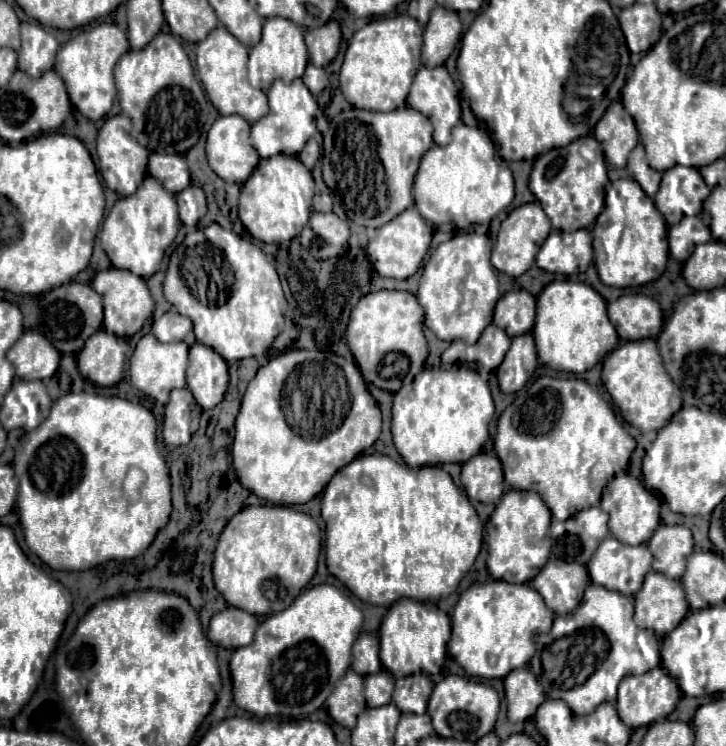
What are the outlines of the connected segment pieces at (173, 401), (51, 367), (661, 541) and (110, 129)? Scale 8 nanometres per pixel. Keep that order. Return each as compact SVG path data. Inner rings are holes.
M176 389L170 393L170 403L166 405L162 437L168 447L186 445L198 429L202 407L196 403L188 389Z
M24 331L24 335L8 351L10 363L16 367L16 377L24 381L50 379L56 374L60 353L38 331Z
M660 525L648 547L654 555L652 569L668 575L670 579L680 579L688 557L694 551L692 531L684 525Z
M114 115L104 123L104 127L98 131L98 139L96 139L102 179L104 179L106 187L110 187L112 191L116 191L122 197L132 195L132 191L136 191L136 187L140 187L140 183L146 177L146 163L148 163L148 155L150 155L146 147L140 147L140 143L136 143L136 139L132 139L130 127L132 127L132 123L126 115Z

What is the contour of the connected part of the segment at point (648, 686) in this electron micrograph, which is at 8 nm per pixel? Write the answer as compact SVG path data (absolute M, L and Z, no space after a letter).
M654 667L652 671L644 675L628 675L620 681L617 690L616 703L612 703L617 710L620 719L632 729L650 725L658 719L666 719L678 705L682 693L678 689L676 679L664 669L664 667Z

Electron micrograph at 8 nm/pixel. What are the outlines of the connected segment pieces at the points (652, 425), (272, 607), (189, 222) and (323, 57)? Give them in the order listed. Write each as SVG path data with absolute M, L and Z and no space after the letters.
M642 339L642 341L628 341L618 345L606 359L602 367L602 381L606 391L610 393L612 401L620 409L624 421L640 431L658 431L676 411L682 407L680 389L672 383L670 375L666 373L656 339Z
M258 505L244 507L236 513L224 527L220 541L214 551L214 585L222 597L232 607L240 607L252 615L270 615L286 609L296 595L308 585L316 573L316 563L320 555L320 527L318 523L296 509L278 507L278 505Z
M188 187L182 193L176 195L176 203L178 203L178 211L180 211L180 219L186 227L196 227L196 223L206 215L208 207L206 207L206 195L202 191L202 187Z
M328 21L318 29L306 31L306 47L310 53L310 61L316 67L326 67L338 53L340 47L340 25L336 21Z

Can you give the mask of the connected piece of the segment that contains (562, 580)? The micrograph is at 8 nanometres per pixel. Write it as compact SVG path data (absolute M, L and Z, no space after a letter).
M562 559L548 561L530 581L544 597L546 607L556 615L566 615L578 607L586 583L590 583L586 567L580 563L564 563Z

